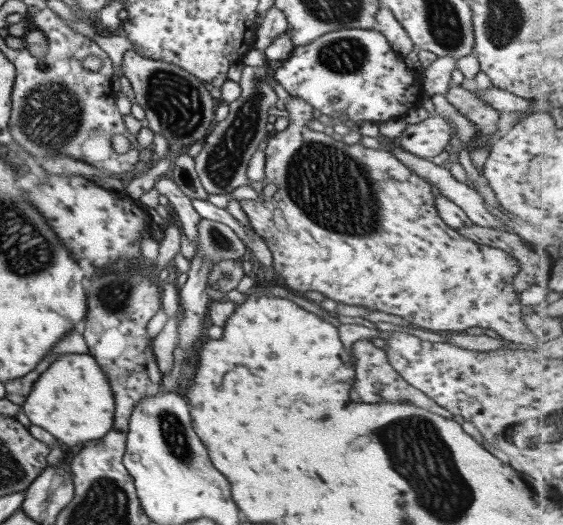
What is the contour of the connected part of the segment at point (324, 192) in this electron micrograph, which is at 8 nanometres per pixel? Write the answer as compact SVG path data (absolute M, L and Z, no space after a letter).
M291 96L284 104L287 111L288 124L282 131L274 131L267 137L267 144L264 153L264 177L267 183L273 183L277 191L263 202L240 201L241 210L249 223L253 233L259 236L272 254L271 269L283 279L283 283L294 291L317 291L324 297L335 302L347 305L359 305L373 309L373 311L395 315L405 319L406 323L413 328L425 329L434 333L464 333L468 327L481 327L483 330L495 333L507 342L514 342L523 348L534 350L542 349L545 346L538 340L538 337L531 334L522 320L525 308L519 303L518 292L513 290L511 281L513 276L519 272L518 262L505 250L493 246L486 246L475 243L461 235L460 231L449 228L439 217L431 192L431 184L417 176L401 160L397 160L389 150L381 148L365 148L360 143L347 145L344 142L336 141L328 135L328 132L314 131L309 128L311 123L311 111L313 108L301 98Z

